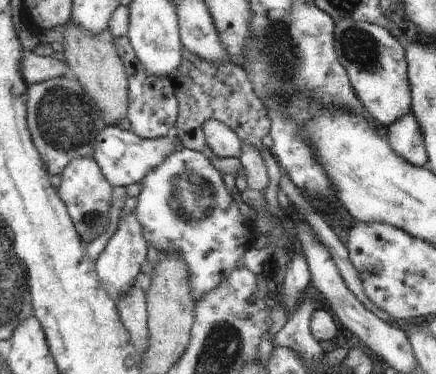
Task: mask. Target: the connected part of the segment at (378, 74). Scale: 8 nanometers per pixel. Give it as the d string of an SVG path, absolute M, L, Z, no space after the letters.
M349 19L337 21L334 41L338 61L346 68L350 85L370 117L380 126L388 127L411 111L407 59L399 39L383 26Z

